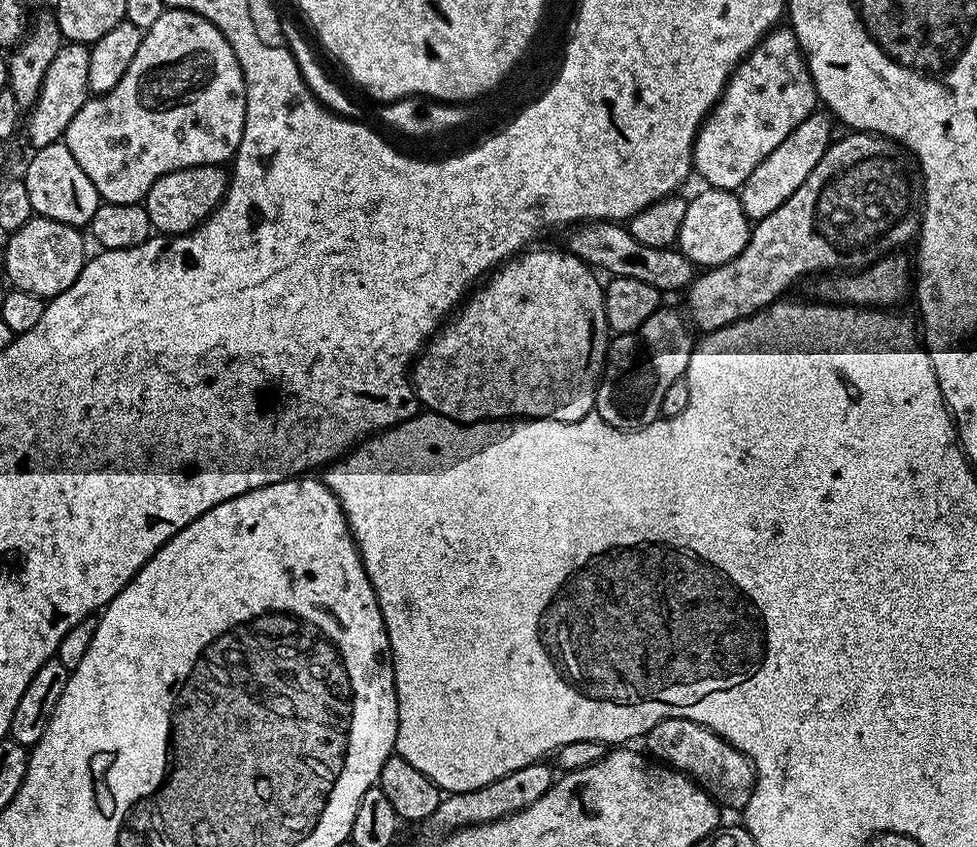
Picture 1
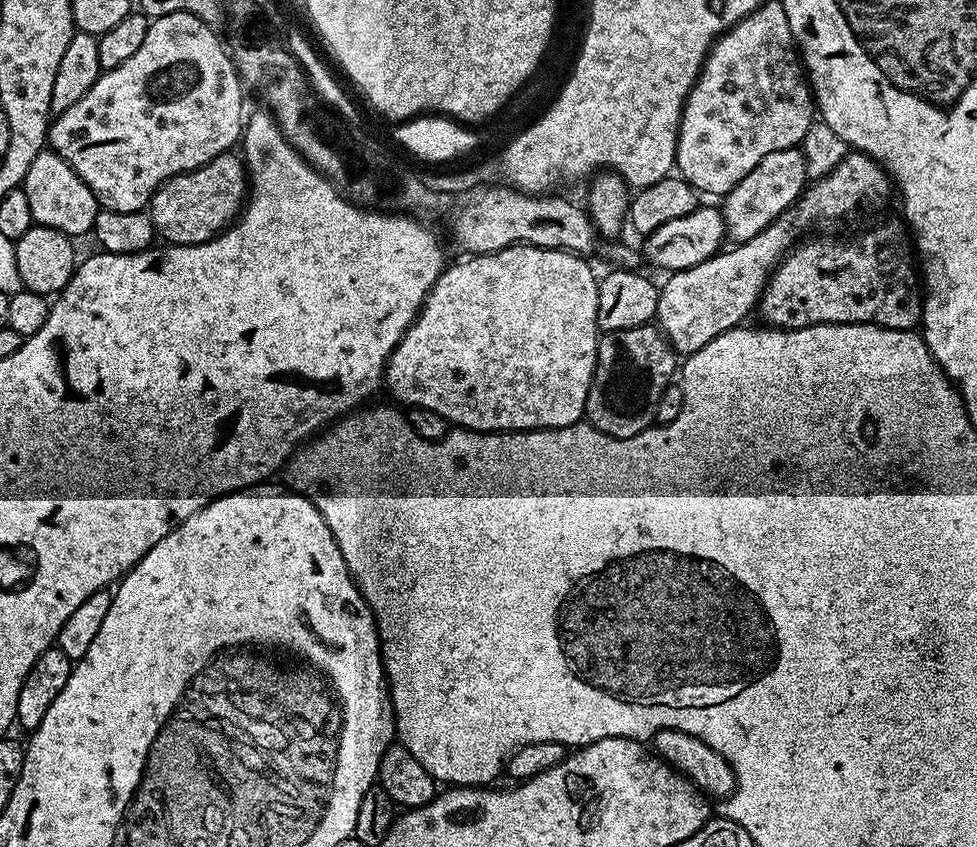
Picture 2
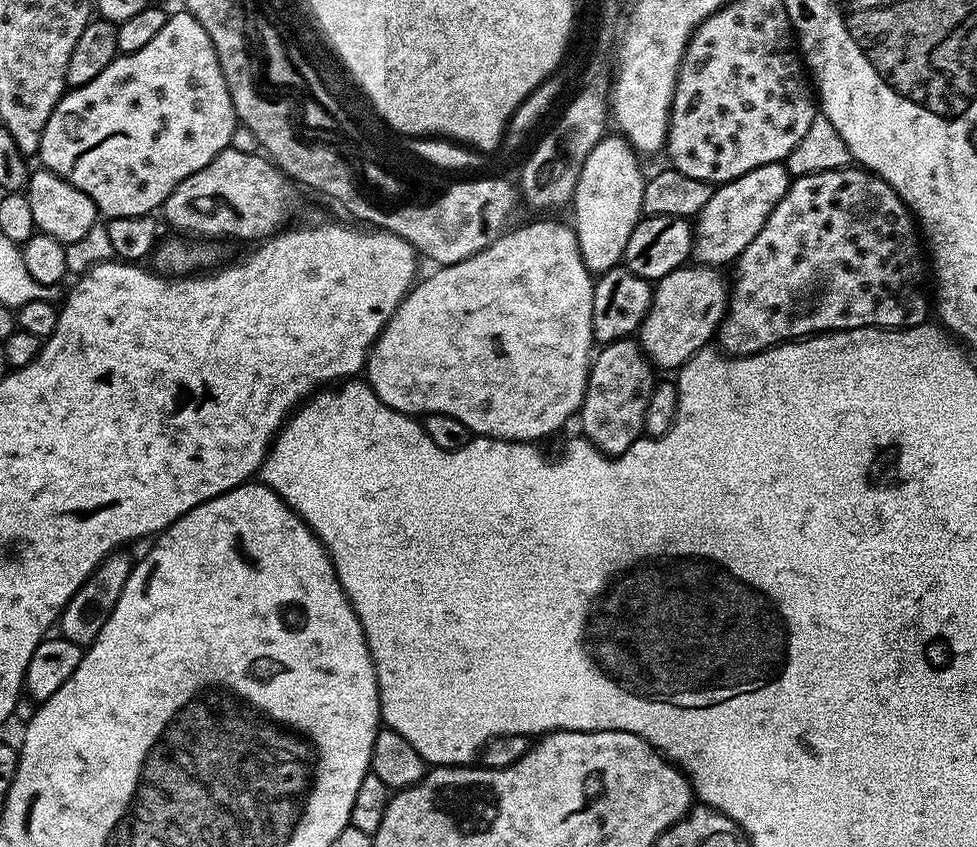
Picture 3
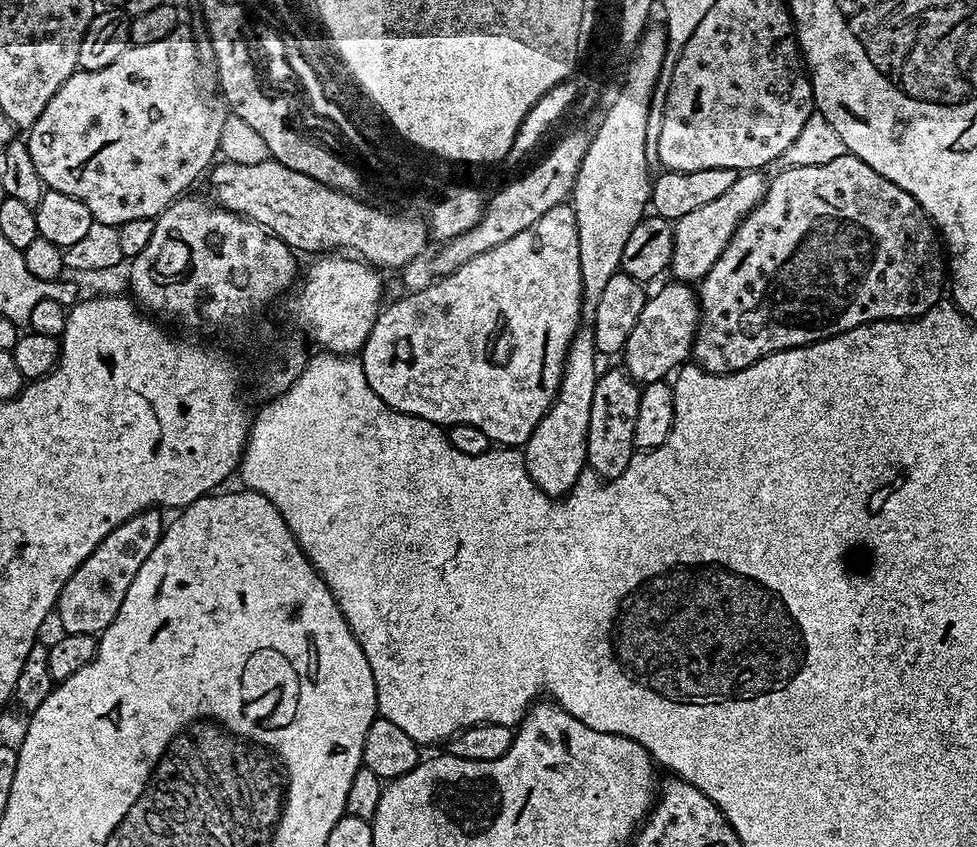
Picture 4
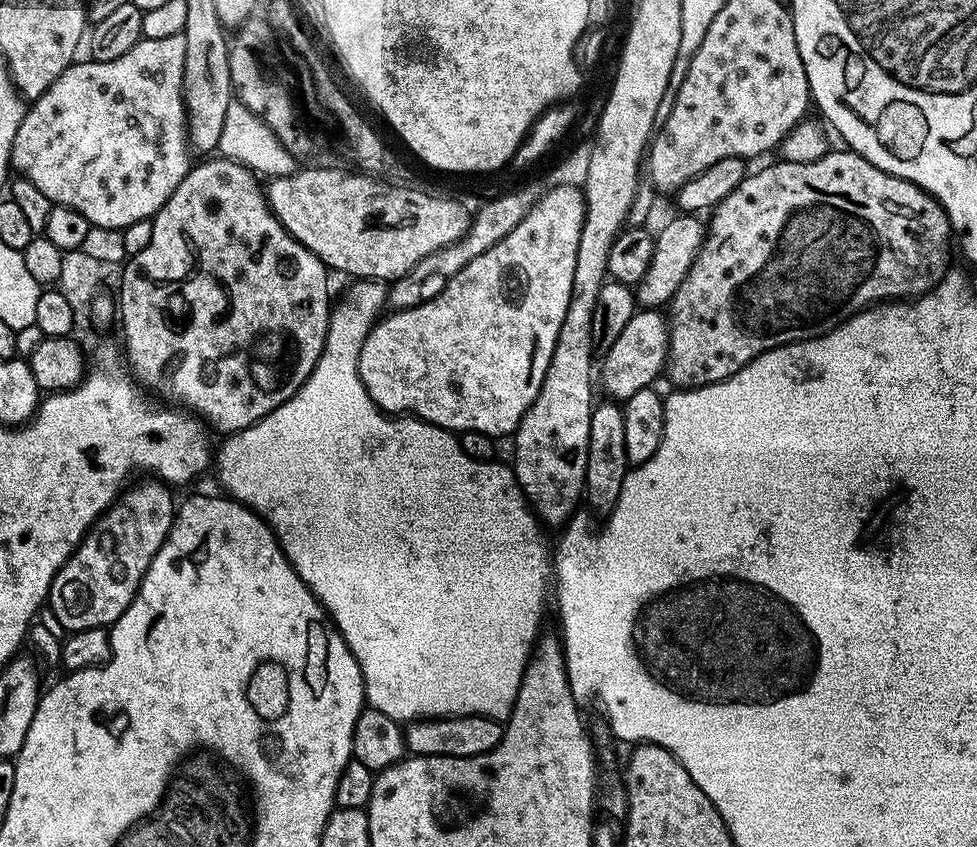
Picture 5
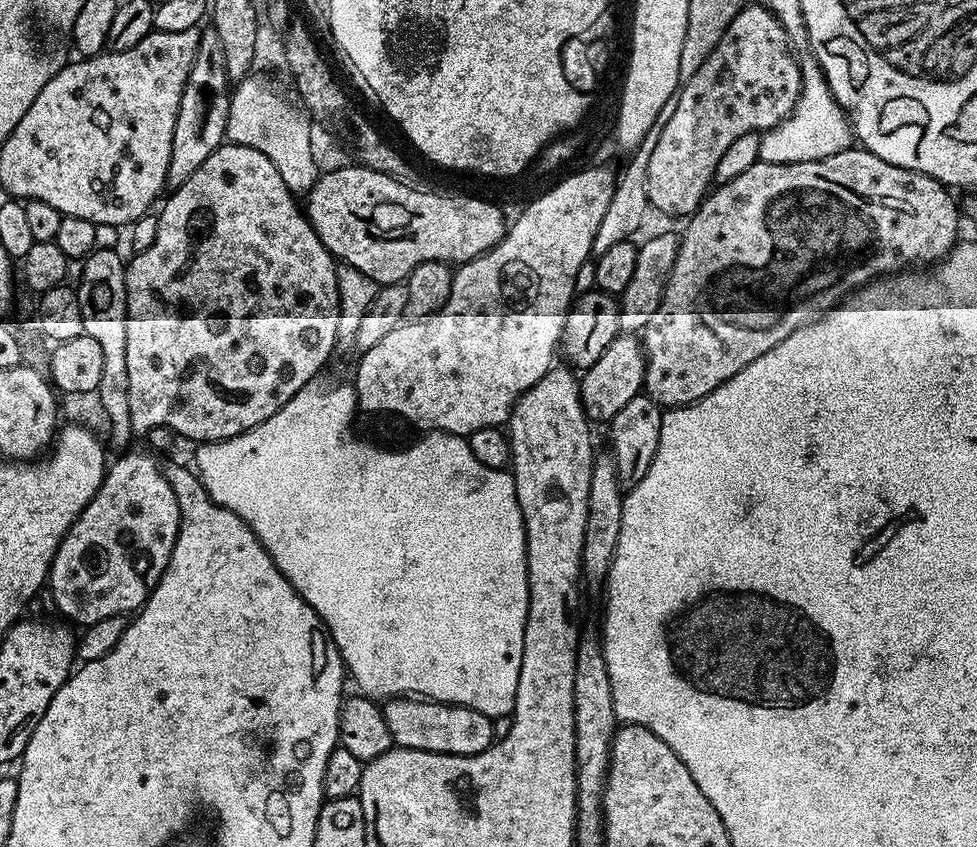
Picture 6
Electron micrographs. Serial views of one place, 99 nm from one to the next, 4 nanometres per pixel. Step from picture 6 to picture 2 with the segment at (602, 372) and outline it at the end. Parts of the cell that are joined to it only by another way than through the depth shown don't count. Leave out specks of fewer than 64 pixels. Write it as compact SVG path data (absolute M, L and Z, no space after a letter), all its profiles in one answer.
M855 150L849 151L847 156L838 162L838 166L830 170L828 176L813 179L800 193L796 203L786 209L778 219L762 234L750 238L745 244L736 244L733 252L721 250L706 262L698 262L698 266L690 266L681 272L671 273L665 284L659 285L660 297L658 298L658 310L656 311L655 323L658 325L668 345L681 357L689 358L703 348L718 334L722 334L737 327L748 315L753 315L754 309L759 305L760 297L764 295L764 288L768 284L773 268L792 251L794 245L805 235L811 224L824 224L827 220L840 220L848 216L860 203L865 200L868 204L880 204L894 192L894 184L887 172L880 167L877 160L872 160L866 153Z

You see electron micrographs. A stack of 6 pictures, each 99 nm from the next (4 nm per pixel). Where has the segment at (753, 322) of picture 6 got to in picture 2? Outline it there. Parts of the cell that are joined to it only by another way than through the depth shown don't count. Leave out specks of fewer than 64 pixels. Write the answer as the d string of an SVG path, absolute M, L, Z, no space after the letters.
M897 220L880 224L853 240L805 239L797 243L768 277L764 295L760 297L758 316L760 312L761 318L768 323L765 325L776 330L805 329L815 324L877 324L885 330L915 329L924 315L922 280L918 275L913 237L909 229Z

